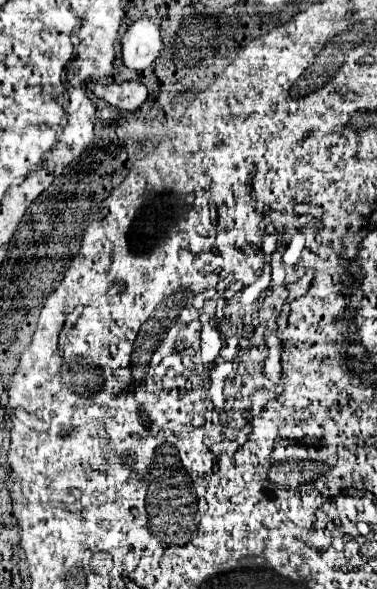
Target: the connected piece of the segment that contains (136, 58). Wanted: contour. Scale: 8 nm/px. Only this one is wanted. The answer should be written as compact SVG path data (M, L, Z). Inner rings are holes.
M139 19L127 27L127 31L121 37L121 51L123 51L123 63L129 69L141 71L149 67L159 51L161 51L161 37L155 23L149 19Z

